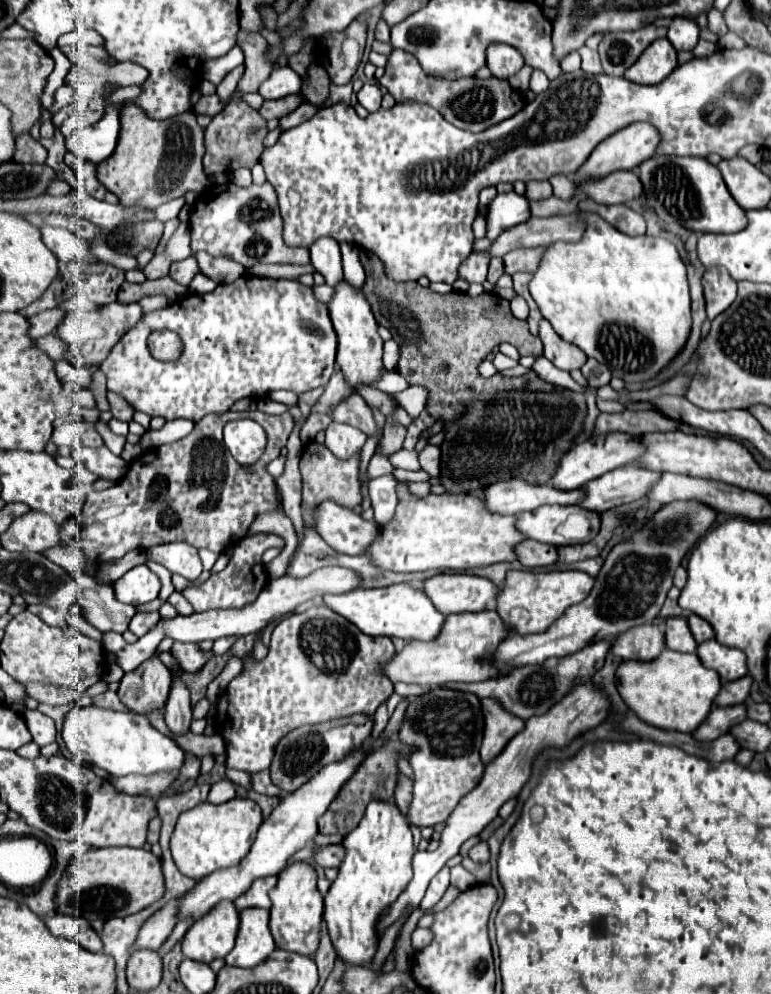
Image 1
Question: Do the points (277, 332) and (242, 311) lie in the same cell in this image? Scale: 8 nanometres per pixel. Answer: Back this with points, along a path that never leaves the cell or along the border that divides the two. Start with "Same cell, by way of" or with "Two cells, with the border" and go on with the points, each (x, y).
Same cell, by way of (269, 305)

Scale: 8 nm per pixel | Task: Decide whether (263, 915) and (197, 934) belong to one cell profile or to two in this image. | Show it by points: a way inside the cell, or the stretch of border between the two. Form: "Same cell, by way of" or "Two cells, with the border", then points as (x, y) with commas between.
Two cells, with the border (224, 959), (235, 947), (240, 924), (240, 911)

